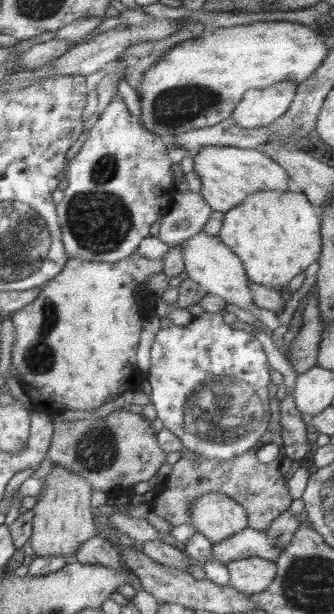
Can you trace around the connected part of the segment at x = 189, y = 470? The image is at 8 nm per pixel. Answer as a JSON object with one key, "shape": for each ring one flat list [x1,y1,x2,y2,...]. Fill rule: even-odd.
{"shape":[[270,398,268,409,272,416,271,422,258,442,242,456,232,460,206,460,202,456,184,449,170,474,164,479,162,485,158,486,159,496,154,505,150,506,152,512,174,526,191,524,191,504,195,503,200,496,206,495,207,492,221,492,243,505,247,512,248,528,262,532,266,530,272,524,272,520,276,520,282,512,289,508,292,499,285,485,287,479,278,471,284,456,280,454,268,464,258,462,255,456,257,449,265,444,274,444,278,448,282,445,280,426,276,422,280,414,278,408,279,402]]}

